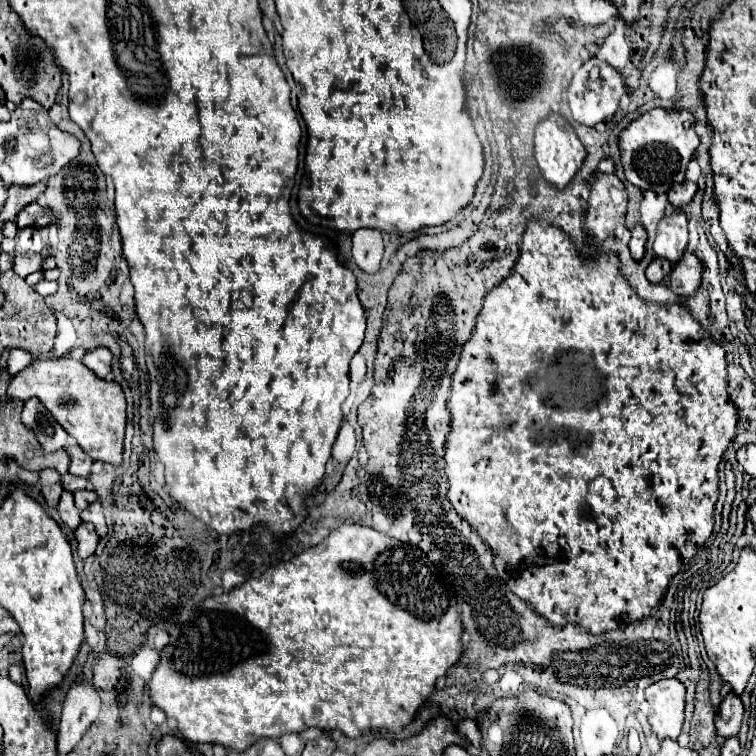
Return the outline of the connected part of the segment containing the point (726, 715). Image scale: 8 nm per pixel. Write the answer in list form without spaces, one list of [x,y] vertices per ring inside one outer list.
[[[732,690],[724,696],[718,714],[716,714],[716,730],[720,732],[722,738],[730,738],[736,736],[740,732],[740,724],[742,724],[742,714],[744,714],[744,706],[738,694],[734,694]]]

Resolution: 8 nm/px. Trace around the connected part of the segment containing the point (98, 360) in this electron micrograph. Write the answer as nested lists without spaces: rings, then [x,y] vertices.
[[[94,348],[84,354],[82,362],[98,376],[98,378],[108,378],[110,376],[110,364],[112,364],[112,354],[108,348]]]

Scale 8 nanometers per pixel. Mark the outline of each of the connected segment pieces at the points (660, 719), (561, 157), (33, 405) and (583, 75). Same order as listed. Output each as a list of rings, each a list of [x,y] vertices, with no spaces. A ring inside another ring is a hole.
[[[668,678],[646,688],[646,700],[650,704],[648,722],[658,738],[676,740],[684,724],[686,688],[680,680]]]
[[[554,112],[536,126],[536,148],[534,150],[536,150],[536,160],[538,160],[542,176],[556,188],[566,188],[570,180],[574,178],[574,174],[578,172],[578,168],[582,166],[582,160],[586,158],[586,150],[582,142],[578,140],[570,122],[564,116],[554,114]]]
[[[28,400],[24,404],[22,424],[36,434],[40,446],[46,452],[56,452],[68,444],[66,430],[60,428],[60,424],[56,424],[56,420],[52,420],[50,412],[38,400]]]
[[[596,58],[584,62],[578,68],[578,72],[574,74],[574,78],[568,86],[568,100],[570,100],[570,110],[572,110],[574,120],[584,124],[584,126],[596,126],[598,122],[604,122],[606,118],[612,118],[614,112],[618,110],[618,104],[620,104],[620,98],[622,98],[624,92],[626,92],[626,84],[622,80],[622,74],[616,68],[612,68],[610,64],[600,62]],[[594,66],[600,68],[598,76],[590,74],[590,70]]]

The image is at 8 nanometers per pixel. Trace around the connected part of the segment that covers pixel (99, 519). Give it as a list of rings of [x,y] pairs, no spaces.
[[[94,502],[94,504],[90,504],[86,510],[82,510],[82,512],[80,512],[80,518],[82,518],[82,522],[92,522],[92,524],[96,526],[96,534],[98,534],[100,538],[108,532],[100,502]]]

